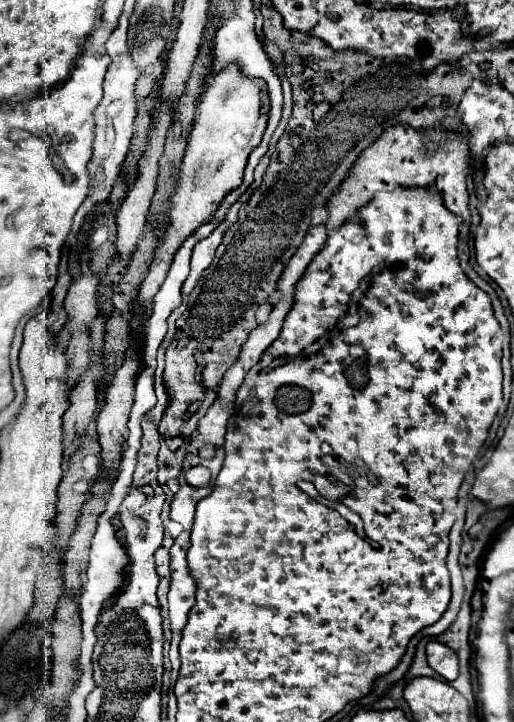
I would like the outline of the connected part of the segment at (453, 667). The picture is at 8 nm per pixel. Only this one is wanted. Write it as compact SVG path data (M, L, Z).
M430 641L426 645L426 657L428 665L446 681L454 681L458 677L458 657L448 645L440 641Z

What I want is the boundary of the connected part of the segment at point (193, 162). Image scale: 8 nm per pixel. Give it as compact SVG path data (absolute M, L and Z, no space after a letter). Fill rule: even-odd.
M230 65L208 79L208 87L200 95L200 103L196 107L192 133L188 139L186 155L182 159L180 181L172 195L172 207L168 211L170 227L162 243L158 245L150 271L140 287L138 303L144 309L144 319L152 315L152 297L164 283L176 249L196 227L200 227L204 221L212 217L224 195L242 183L246 159L252 153L252 149L256 149L262 141L266 121L268 93L266 83L262 79L244 77L236 65Z

